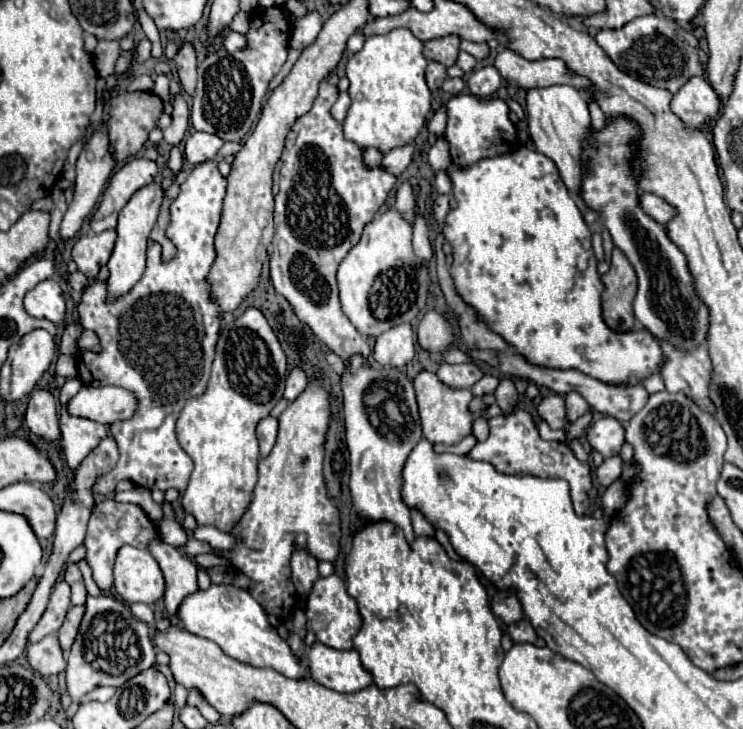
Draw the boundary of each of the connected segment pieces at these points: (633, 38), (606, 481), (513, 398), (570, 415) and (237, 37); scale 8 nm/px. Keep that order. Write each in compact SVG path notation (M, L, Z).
M657 14L635 18L621 30L601 30L595 40L619 70L655 88L665 88L671 94L675 94L691 76L703 74L697 56L697 38L677 22Z
M613 456L613 458L607 458L599 468L597 468L597 482L601 486L609 486L611 482L615 482L619 476L621 476L621 468L623 468L623 462L619 456Z
M503 378L495 390L495 402L499 404L499 408L503 410L503 416L509 416L515 406L517 406L517 400L519 400L519 394L513 386L513 382L509 378Z
M569 392L569 394L565 394L565 410L567 410L567 422L573 424L579 416L589 412L591 406L587 404L587 400L581 394Z
M229 32L225 36L225 50L229 52L235 52L235 50L243 50L247 48L247 38L243 34L237 34L237 32Z

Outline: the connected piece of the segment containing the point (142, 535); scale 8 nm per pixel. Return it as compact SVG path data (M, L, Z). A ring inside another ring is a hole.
M105 498L103 502L95 504L89 524L87 524L87 538L85 538L85 548L87 548L87 562L93 570L93 580L101 588L101 592L109 592L113 586L113 564L117 550L123 544L131 544L135 548L147 548L153 538L157 538L159 532L155 524L149 520L149 516L135 504L119 504L111 498Z

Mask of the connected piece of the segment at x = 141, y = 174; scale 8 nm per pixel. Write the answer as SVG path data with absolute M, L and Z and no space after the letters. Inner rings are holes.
M133 158L117 174L113 174L109 188L103 192L99 208L95 210L95 216L91 220L93 232L115 228L117 216L129 202L129 198L143 186L149 186L155 180L155 176L157 164L145 158Z

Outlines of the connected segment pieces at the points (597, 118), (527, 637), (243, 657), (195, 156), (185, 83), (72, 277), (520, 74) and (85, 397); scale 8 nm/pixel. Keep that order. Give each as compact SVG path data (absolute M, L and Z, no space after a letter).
M593 100L588 103L588 108L591 116L591 124L595 131L603 129L606 125L607 119L603 114L602 110L599 108L599 105Z
M527 618L521 620L521 622L517 622L517 624L513 624L513 626L509 626L509 628L507 628L507 634L511 636L513 644L525 644L525 642L533 644L533 642L537 640L537 634L535 634L535 630L533 630L533 626L529 624Z
M211 584L207 590L197 590L183 598L177 610L177 618L183 628L187 628L191 634L197 634L201 638L207 638L221 646L225 654L231 658L259 666L259 668L273 668L287 678L307 678L309 670L307 666L291 654L291 648L285 640L279 638L277 630L267 624L267 614L261 608L261 604L243 588L233 584Z
M193 132L185 142L185 160L191 164L201 164L213 160L223 146L223 140L215 134Z
M191 44L181 46L181 50L175 56L175 68L179 74L179 82L183 86L183 92L193 96L195 84L197 84L197 56Z
M73 272L73 274L69 274L69 276L67 276L67 282L69 282L69 286L71 286L73 290L77 290L77 292L83 292L85 286L89 284L89 280L87 280L87 276L85 276L83 272Z
M505 48L495 56L493 66L499 70L499 74L517 88L545 88L553 84L569 84L581 92L587 90L589 80L583 76L573 74L571 70L565 68L565 62L559 58L553 60L537 60L529 62L521 58L517 52Z
M83 386L79 394L67 402L67 412L71 416L89 418L101 424L113 424L117 420L131 418L135 410L135 396L117 386Z

